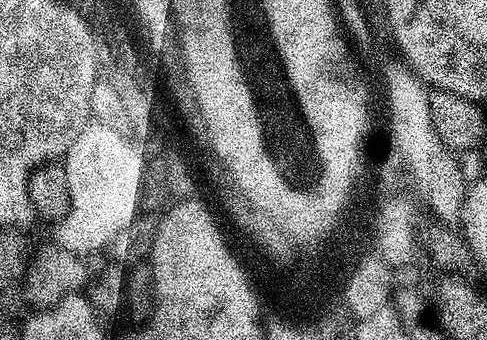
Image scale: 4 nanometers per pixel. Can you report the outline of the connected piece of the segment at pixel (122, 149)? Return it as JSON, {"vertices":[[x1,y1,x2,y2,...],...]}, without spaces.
{"vertices":[[89,121,82,129,82,133,78,133,78,137,72,142,62,160,62,165,66,169,66,181,70,181,70,201,68,212,55,224,54,239,59,246,72,252,73,256,88,255,91,251,103,252,116,234,125,231,131,225,141,210,140,190,144,184,146,159,141,154,136,154,133,150,136,143,126,136,124,131,110,129,110,125]]}

